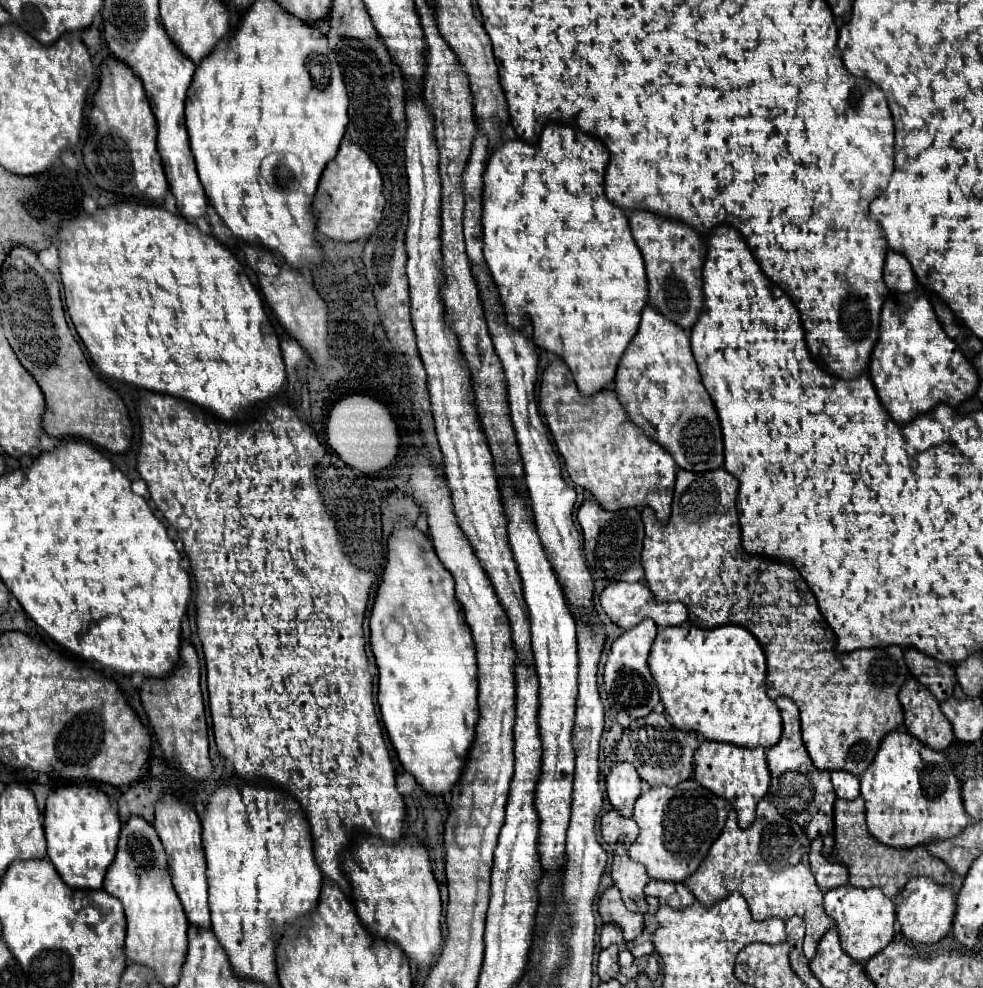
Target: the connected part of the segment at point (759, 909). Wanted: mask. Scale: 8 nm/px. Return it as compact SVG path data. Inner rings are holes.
M762 800L756 810L756 820L746 830L738 826L734 810L728 814L720 838L712 844L710 854L688 878L688 882L684 882L684 886L688 886L688 890L702 906L714 906L716 900L720 902L728 898L728 894L740 892L748 902L754 920L766 920L772 916L788 920L792 916L802 916L806 922L803 953L808 960L812 960L820 938L834 926L834 920L828 918L828 914L824 912L824 894L820 892L814 874L810 872L808 852L810 838L804 834L804 830L780 816L770 802ZM782 844L786 844L786 856L780 854L780 848L784 848Z

